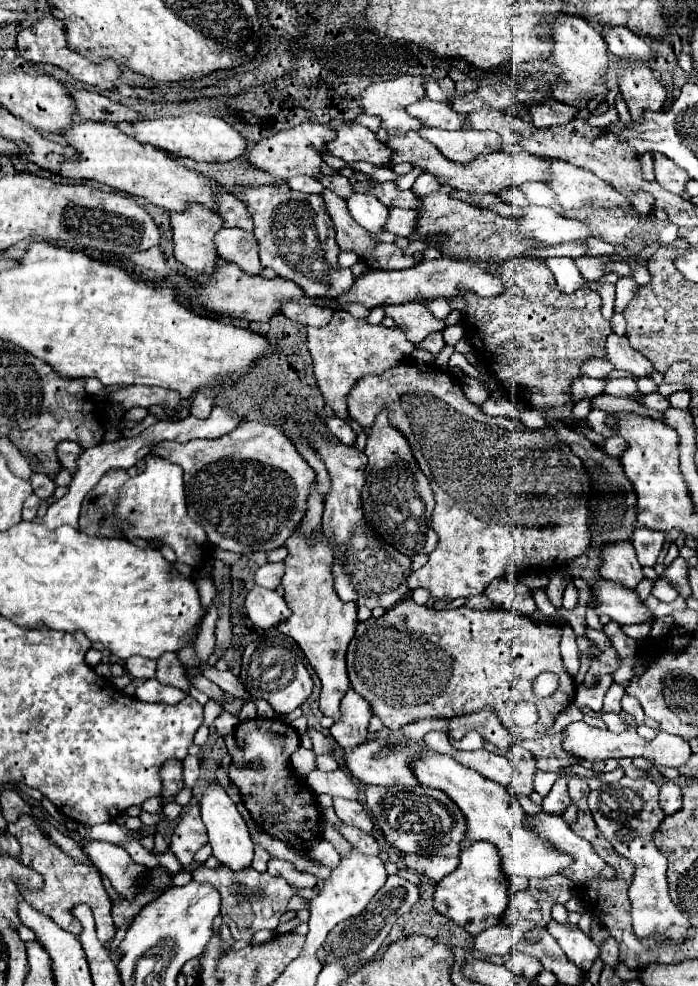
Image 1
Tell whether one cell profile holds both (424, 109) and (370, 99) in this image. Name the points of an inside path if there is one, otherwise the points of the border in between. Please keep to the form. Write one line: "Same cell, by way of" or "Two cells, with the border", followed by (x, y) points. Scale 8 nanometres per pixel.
Two cells, with the border (423, 126), (422, 122), (418, 121), (418, 118), (408, 115), (405, 108), (426, 96)

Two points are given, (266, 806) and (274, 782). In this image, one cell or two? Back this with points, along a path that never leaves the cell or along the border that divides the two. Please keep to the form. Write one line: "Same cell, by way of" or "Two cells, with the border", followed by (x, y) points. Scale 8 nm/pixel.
Same cell, by way of (267, 793)

